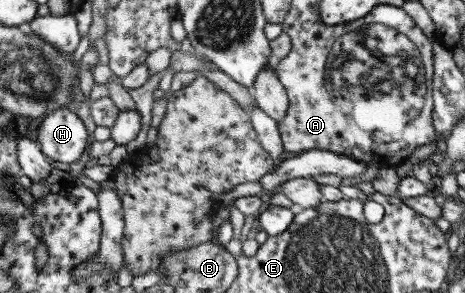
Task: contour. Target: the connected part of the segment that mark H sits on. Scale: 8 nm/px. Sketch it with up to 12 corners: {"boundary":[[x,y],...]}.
{"boundary":[[62,107],[41,119],[36,142],[58,163],[74,163],[86,127]]}

